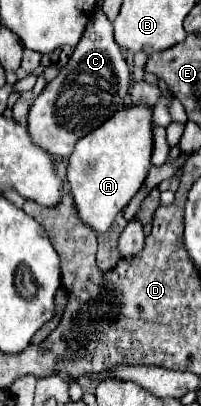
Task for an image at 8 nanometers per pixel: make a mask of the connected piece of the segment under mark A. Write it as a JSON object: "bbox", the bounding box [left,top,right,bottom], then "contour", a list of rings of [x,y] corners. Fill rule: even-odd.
{"bbox":[66,101,152,233],"contour":[[[146,101],[128,103],[122,111],[116,111],[102,127],[84,135],[74,153],[68,157],[66,179],[70,183],[72,197],[78,205],[78,213],[86,225],[90,225],[96,233],[106,233],[134,197],[134,193],[142,187],[148,169],[150,169],[150,153],[152,153],[152,105]]]}

